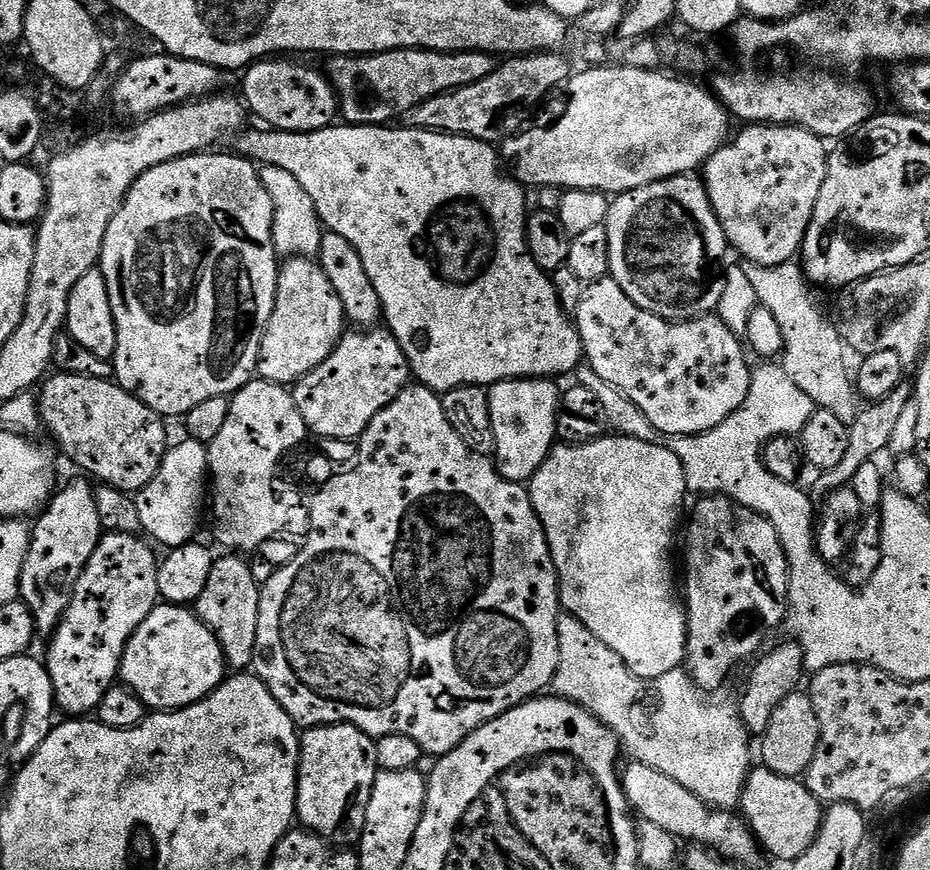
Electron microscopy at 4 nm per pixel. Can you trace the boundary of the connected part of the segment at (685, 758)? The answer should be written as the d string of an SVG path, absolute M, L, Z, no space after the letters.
M562 614L558 618L558 670L554 674L550 685L551 691L559 696L562 700L569 700L578 706L582 706L586 711L594 713L608 729L619 738L621 745L632 755L631 759L638 764L645 764L654 770L662 770L662 774L666 774L666 778L674 778L674 782L678 782L678 786L686 786L686 790L690 790L690 794L694 794L698 798L702 798L702 802L711 804L714 808L723 808L725 810L739 809L740 799L742 798L742 790L744 783L748 780L748 773L753 767L754 748L750 743L750 737L746 726L740 717L739 707L735 703L732 704L728 700L716 700L720 698L709 698L700 688L692 677L688 675L683 667L676 668L667 678L662 680L639 680L636 675L628 669L626 662L622 658L618 658L618 654L614 654L614 650L610 650L610 646L606 646L606 642L602 642L602 638L594 638L594 634L590 634L590 630L586 630L586 626L582 626L582 622L578 622L578 618Z

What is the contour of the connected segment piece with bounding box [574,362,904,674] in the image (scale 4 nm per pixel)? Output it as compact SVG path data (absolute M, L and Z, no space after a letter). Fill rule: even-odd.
M764 362L752 373L750 394L746 402L726 422L714 426L698 436L664 436L610 382L602 382L598 374L587 366L581 366L574 373L575 383L594 390L598 402L606 410L607 427L613 433L638 438L654 446L670 450L682 462L682 470L688 479L688 491L692 494L726 496L743 508L749 508L765 516L774 526L782 542L782 550L788 554L788 606L790 624L796 627L794 639L802 646L804 666L815 674L830 666L839 664L869 664L891 672L888 658L902 658L900 623L904 608L904 591L900 584L876 584L874 578L863 588L853 588L843 575L834 576L829 565L816 553L816 530L818 516L812 507L814 501L800 486L774 478L764 465L764 446L776 436L796 436L810 422L814 405L812 400L798 388L776 362ZM880 620L888 625L880 628Z

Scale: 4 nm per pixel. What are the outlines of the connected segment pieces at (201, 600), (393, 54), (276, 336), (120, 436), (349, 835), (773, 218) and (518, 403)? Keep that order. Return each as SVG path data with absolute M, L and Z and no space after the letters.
M220 555L213 559L210 578L206 578L202 594L198 594L194 611L196 617L218 638L225 665L232 670L248 670L252 668L254 642L258 638L258 606L262 584L259 579L256 581L243 555Z
M399 48L389 52L375 52L373 56L332 56L326 75L338 97L338 112L349 124L388 126L399 121L422 102L443 92L482 82L494 67L494 60L486 52L431 52L429 48Z
M288 258L279 269L274 310L264 331L256 372L259 379L292 386L326 362L346 331L346 317L334 286L330 286L330 278L326 278L315 259Z
M60 372L49 375L43 381L38 399L43 427L46 432L48 428L49 434L56 439L55 447L61 453L64 451L82 471L89 472L84 474L91 477L93 481L135 494L146 487L150 478L154 478L154 474L158 474L158 466L162 466L162 458L170 447L168 432L164 429L165 417L150 410L150 406L143 404L137 396L131 396L119 384L112 380L86 378Z
M324 724L321 728L307 729L300 738L300 770L296 774L296 820L299 821L307 831L320 836L323 840L327 840L329 844L337 848L351 849L353 846L359 845L360 835L364 833L366 826L366 810L370 806L370 794L374 790L374 782L376 781L376 740L365 734L362 730L358 730L358 726L353 724Z
M750 124L741 129L704 163L704 188L732 252L758 266L782 266L801 255L822 182L826 182L829 149L821 137L805 128Z
M525 378L522 380L499 380L488 388L490 402L490 422L496 439L494 463L500 470L500 475L507 480L517 482L531 481L532 476L546 462L557 443L556 418L560 415L561 389L555 388L553 381L548 378Z

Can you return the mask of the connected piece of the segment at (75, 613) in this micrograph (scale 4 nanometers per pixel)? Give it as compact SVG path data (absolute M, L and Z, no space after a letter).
M104 532L101 535L94 554L90 554L90 562L82 570L78 578L78 586L72 595L70 606L60 620L60 625L52 633L46 655L46 667L50 674L50 682L54 686L56 708L68 713L72 718L84 718L95 713L102 702L102 694L117 683L120 674L120 663L128 640L142 626L142 622L155 610L160 600L158 590L158 570L160 560L156 556L157 549L147 539L140 540L139 535L131 536L121 532Z

